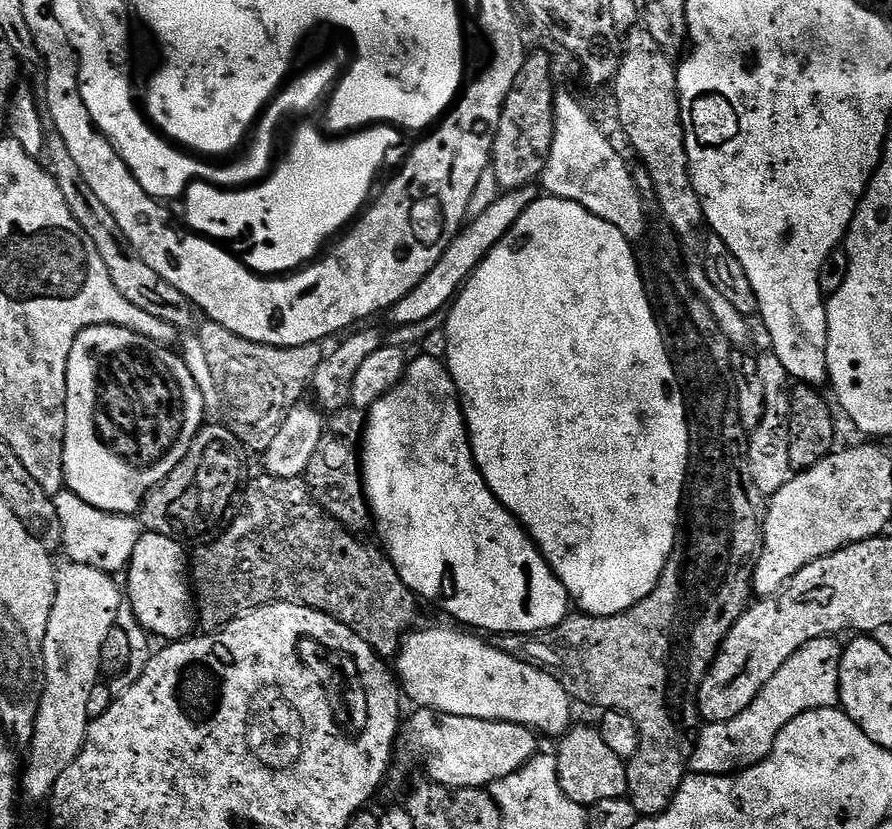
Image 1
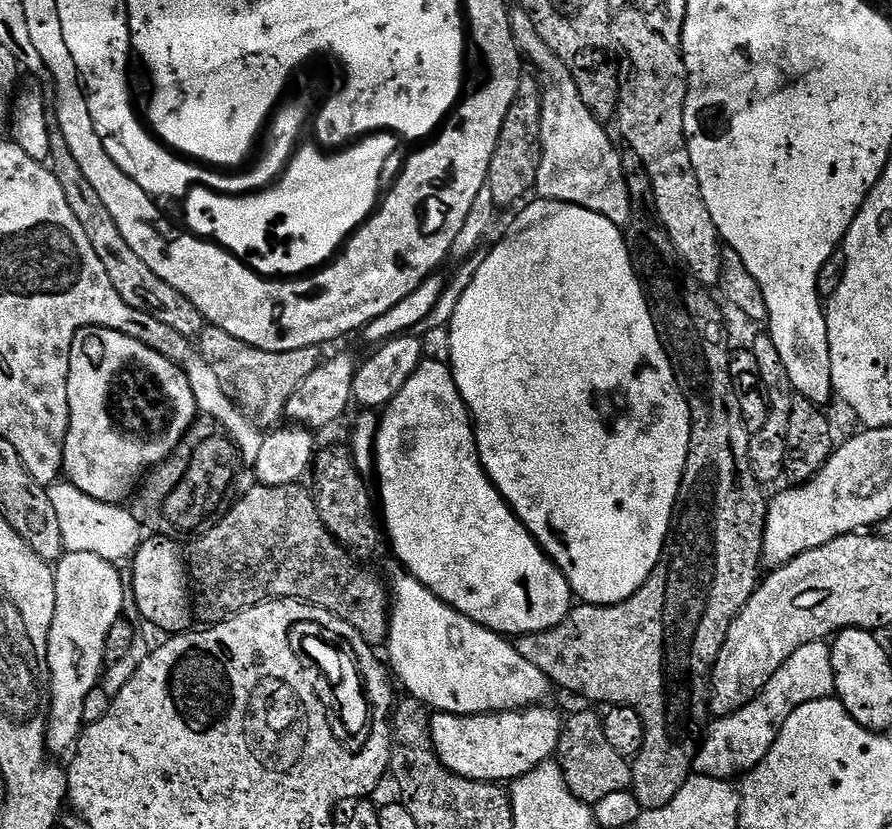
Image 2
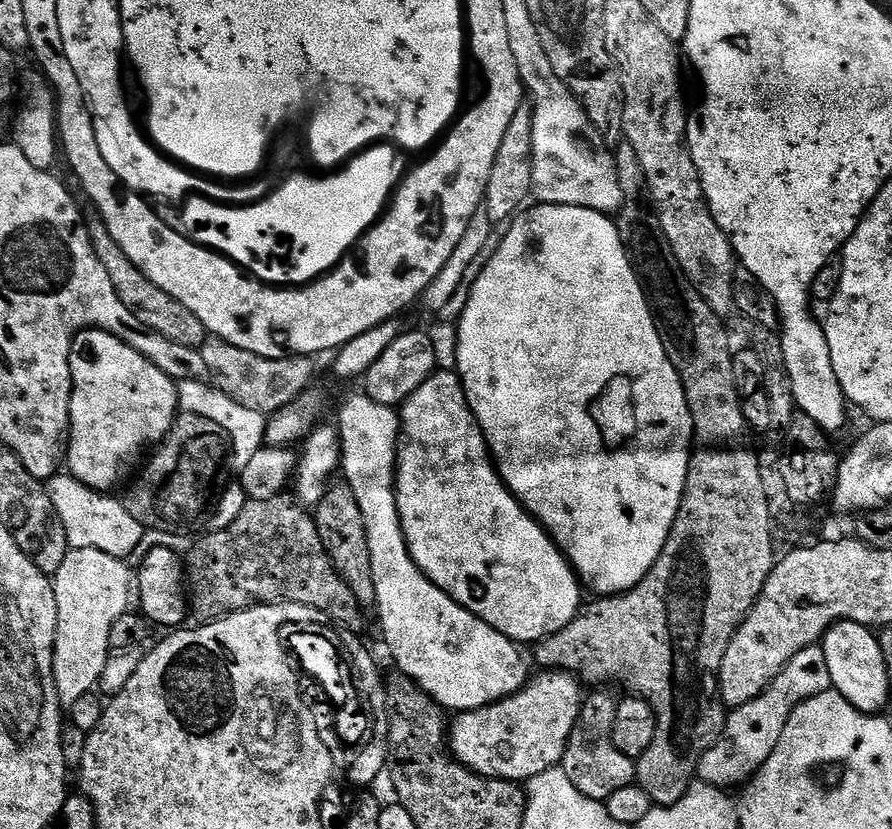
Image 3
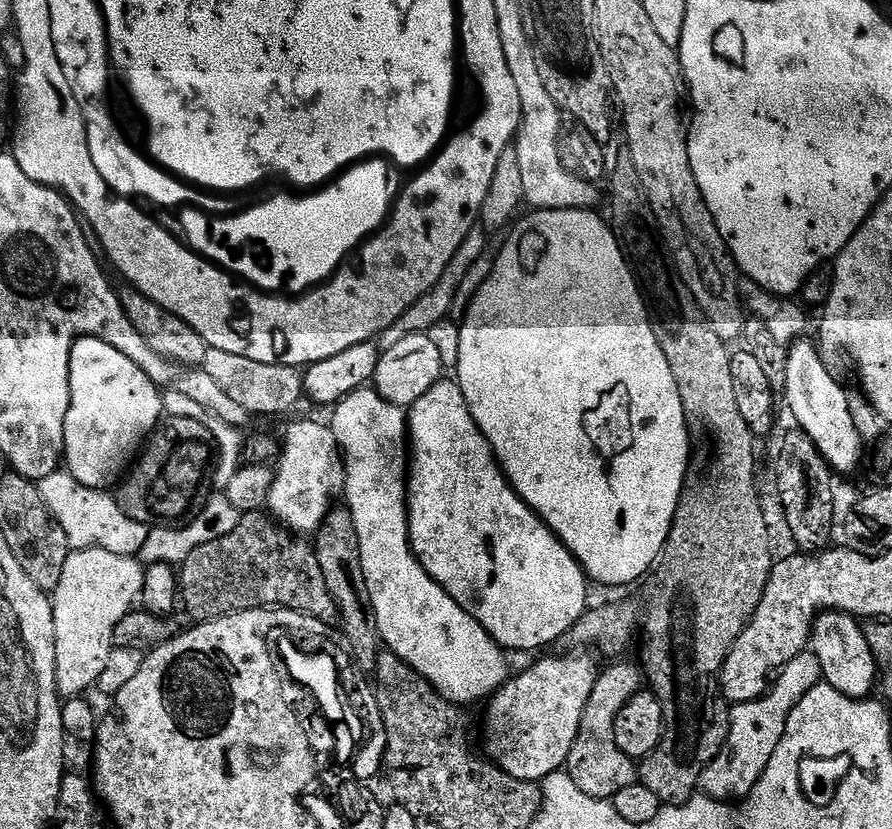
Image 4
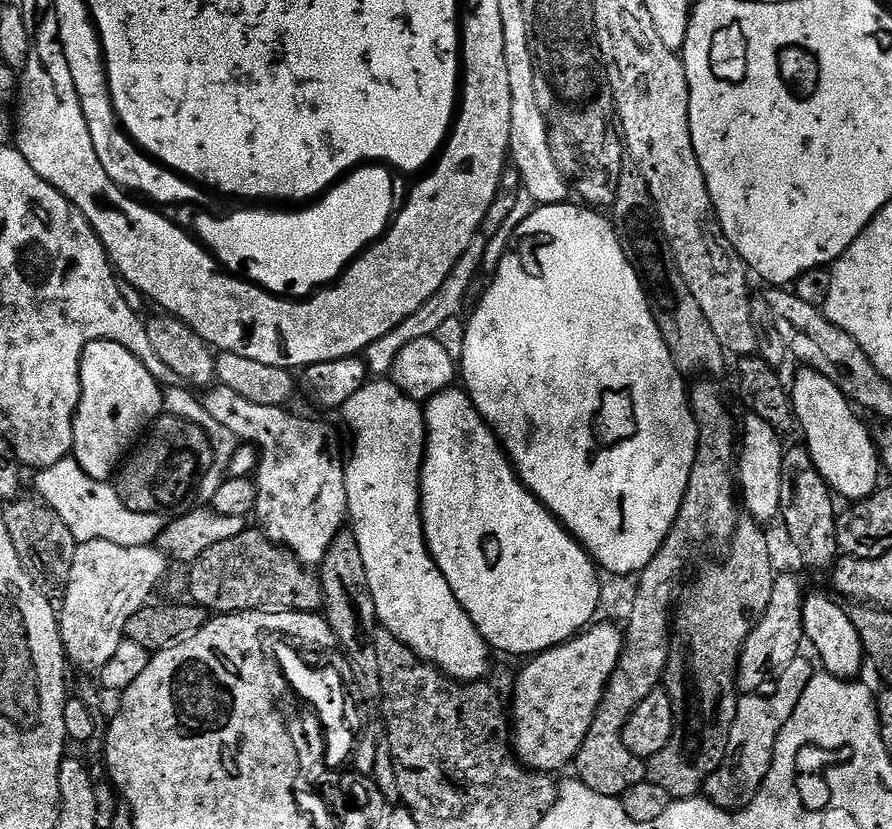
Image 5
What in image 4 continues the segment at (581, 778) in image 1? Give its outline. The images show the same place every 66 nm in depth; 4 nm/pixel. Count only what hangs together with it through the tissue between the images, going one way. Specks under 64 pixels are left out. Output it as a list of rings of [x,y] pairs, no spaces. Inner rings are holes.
[[[612,664],[601,671],[594,682],[594,690],[590,690],[590,698],[586,698],[586,710],[582,710],[582,726],[578,726],[578,738],[574,738],[574,746],[570,746],[570,758],[566,771],[574,778],[574,786],[582,790],[582,794],[590,794],[590,798],[611,801],[618,790],[626,790],[626,786],[637,783],[638,764],[631,760],[622,750],[618,750],[618,742],[614,742],[614,718],[622,711],[622,706],[636,692],[641,691],[646,677],[641,665]]]

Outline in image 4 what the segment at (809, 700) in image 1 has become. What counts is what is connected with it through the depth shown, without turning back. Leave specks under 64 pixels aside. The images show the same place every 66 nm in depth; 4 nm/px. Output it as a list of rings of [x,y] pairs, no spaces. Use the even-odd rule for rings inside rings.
[[[805,650],[797,654],[786,667],[780,669],[767,694],[759,696],[757,700],[735,705],[730,712],[728,740],[724,743],[720,756],[714,758],[714,762],[710,762],[706,770],[702,770],[699,791],[712,800],[725,802],[739,802],[749,796],[754,786],[758,786],[758,778],[762,778],[766,766],[770,766],[770,758],[774,758],[774,750],[778,750],[778,742],[782,742],[782,734],[786,734],[788,716],[794,710],[794,706],[798,706],[798,702],[802,702],[802,698],[806,698],[806,694],[810,694],[810,690],[814,690],[814,686],[821,683],[822,674],[819,658],[812,650]]]

